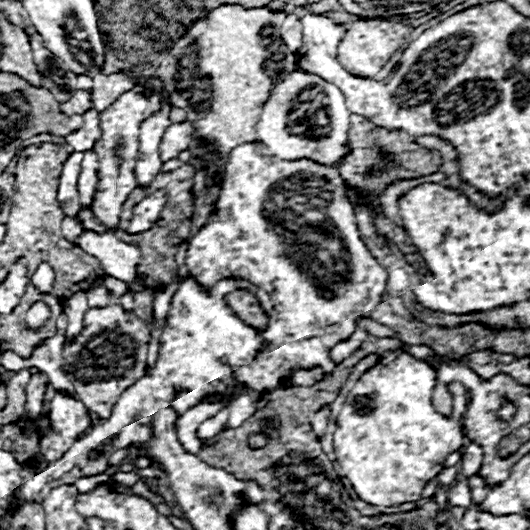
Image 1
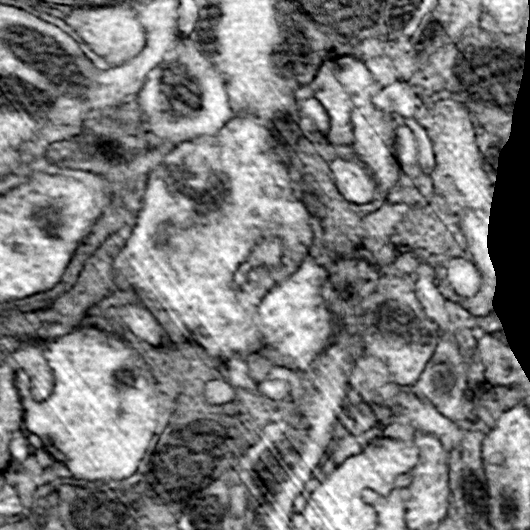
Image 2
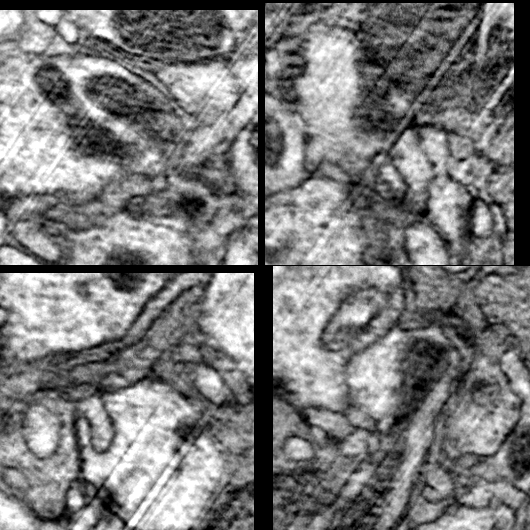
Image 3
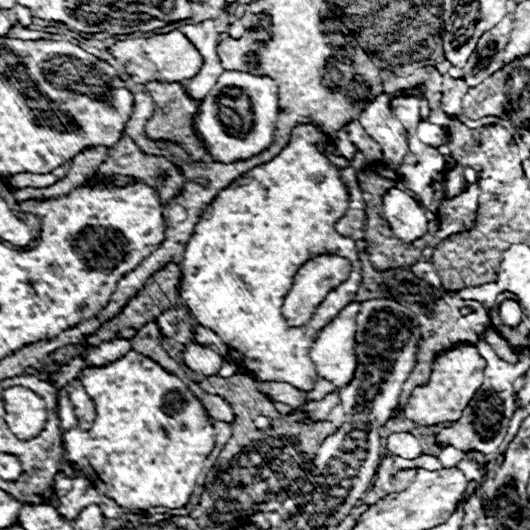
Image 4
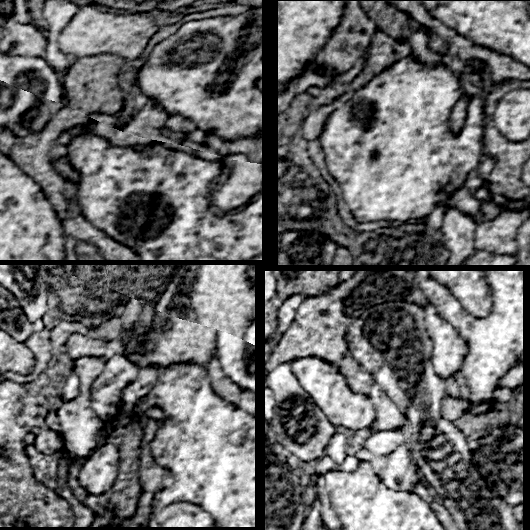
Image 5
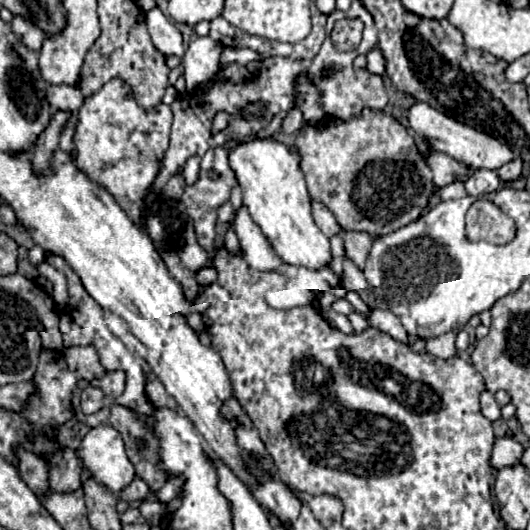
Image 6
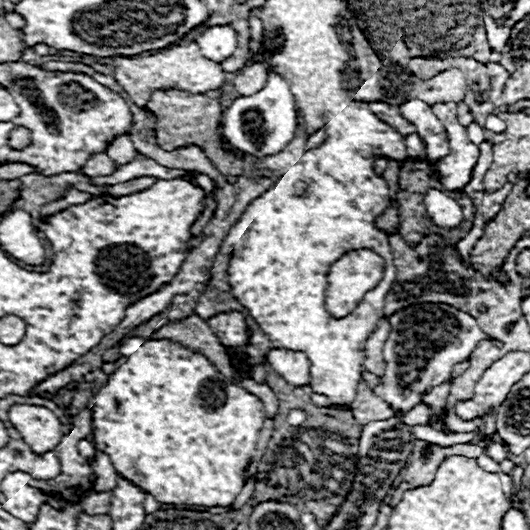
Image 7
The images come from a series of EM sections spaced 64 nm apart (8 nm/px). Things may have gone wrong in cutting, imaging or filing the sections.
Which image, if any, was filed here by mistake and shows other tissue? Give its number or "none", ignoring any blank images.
6

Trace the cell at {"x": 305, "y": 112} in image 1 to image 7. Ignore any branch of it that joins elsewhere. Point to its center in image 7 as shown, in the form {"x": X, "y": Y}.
{"x": 264, "y": 124}

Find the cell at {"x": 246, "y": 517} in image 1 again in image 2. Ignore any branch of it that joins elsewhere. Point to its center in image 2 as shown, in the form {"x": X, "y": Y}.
{"x": 239, "y": 494}

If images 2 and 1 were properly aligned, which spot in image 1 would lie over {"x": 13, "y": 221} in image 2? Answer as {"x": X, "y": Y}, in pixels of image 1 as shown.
{"x": 482, "y": 223}

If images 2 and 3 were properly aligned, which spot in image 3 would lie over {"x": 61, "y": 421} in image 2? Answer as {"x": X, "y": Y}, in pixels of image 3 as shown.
{"x": 119, "y": 473}

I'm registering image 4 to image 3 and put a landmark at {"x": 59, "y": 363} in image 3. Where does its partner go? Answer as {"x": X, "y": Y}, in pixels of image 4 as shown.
{"x": 38, "y": 347}

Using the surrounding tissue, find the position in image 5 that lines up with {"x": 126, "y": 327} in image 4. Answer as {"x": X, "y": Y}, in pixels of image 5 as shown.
{"x": 409, "y": 40}

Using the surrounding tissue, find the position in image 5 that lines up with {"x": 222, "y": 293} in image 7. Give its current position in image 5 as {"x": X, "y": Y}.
{"x": 346, "y": 9}

